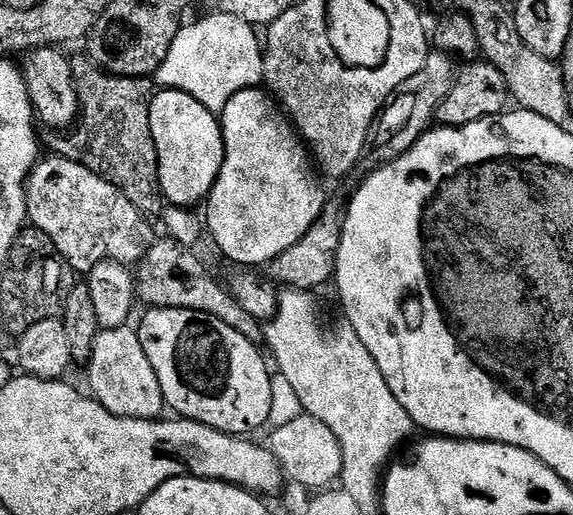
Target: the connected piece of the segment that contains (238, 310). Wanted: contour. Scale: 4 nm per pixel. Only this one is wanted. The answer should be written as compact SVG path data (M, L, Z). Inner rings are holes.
M171 237L155 240L153 247L139 262L136 293L139 300L145 302L145 306L200 311L220 319L245 338L253 341L261 338L261 322L248 314L223 284L221 286L217 283L191 248L179 244Z

